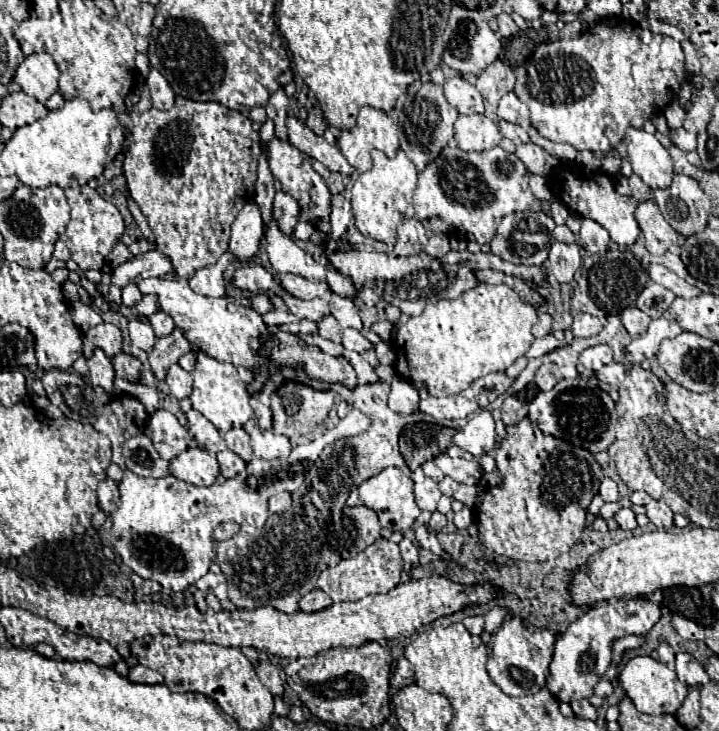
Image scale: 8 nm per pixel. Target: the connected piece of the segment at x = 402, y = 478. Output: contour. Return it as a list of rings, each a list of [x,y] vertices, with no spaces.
[[[391,466],[381,470],[379,474],[375,474],[373,478],[367,478],[365,482],[359,484],[359,500],[377,512],[379,522],[385,530],[389,532],[405,532],[411,530],[415,520],[419,518],[421,510],[415,504],[415,494],[413,494],[413,480],[409,476],[405,476],[399,468]]]

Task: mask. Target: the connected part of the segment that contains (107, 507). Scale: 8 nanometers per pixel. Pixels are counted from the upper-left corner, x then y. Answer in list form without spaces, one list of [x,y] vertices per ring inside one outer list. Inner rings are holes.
[[[111,478],[103,480],[103,482],[99,484],[99,488],[97,488],[97,500],[99,500],[99,508],[101,508],[107,516],[115,510],[117,498],[119,498],[117,484],[115,484]]]

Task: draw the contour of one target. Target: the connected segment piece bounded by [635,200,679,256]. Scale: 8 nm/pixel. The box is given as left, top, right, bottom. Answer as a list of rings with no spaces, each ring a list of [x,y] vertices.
[[[655,200],[639,202],[639,206],[635,210],[635,220],[637,220],[637,224],[645,236],[645,248],[651,254],[661,256],[663,252],[667,252],[671,246],[677,244],[679,234],[663,218]]]

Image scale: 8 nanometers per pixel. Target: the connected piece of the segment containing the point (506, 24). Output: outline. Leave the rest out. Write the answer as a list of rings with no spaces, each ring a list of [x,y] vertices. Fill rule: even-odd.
[[[503,12],[503,14],[497,16],[497,20],[499,20],[499,34],[501,34],[503,38],[511,38],[511,36],[515,36],[515,34],[519,32],[517,24],[511,20],[509,14]]]

